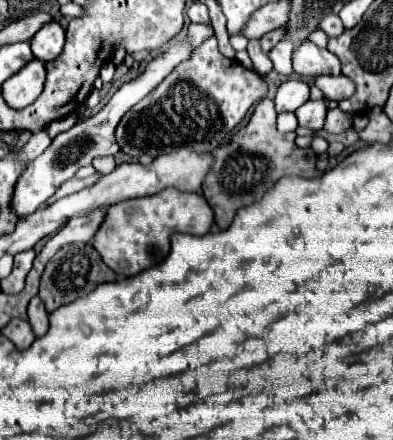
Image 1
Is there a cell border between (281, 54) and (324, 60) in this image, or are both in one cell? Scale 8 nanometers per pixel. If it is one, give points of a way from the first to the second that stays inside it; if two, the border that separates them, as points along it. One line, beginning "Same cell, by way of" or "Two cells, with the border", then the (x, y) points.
Two cells, with the border (295, 76), (292, 67), (292, 55), (296, 47)

